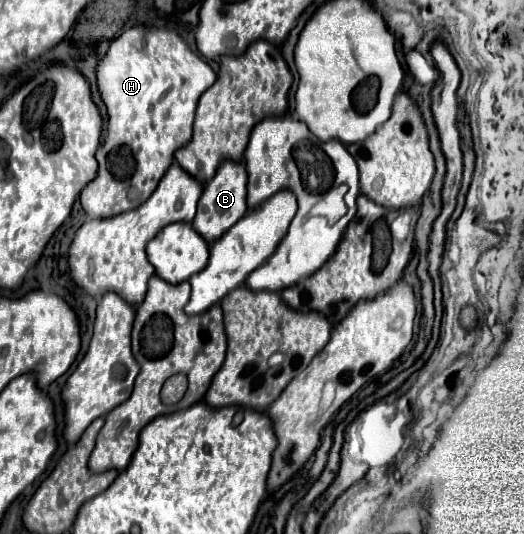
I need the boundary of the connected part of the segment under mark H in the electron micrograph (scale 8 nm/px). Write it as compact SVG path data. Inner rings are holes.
M132 26L114 38L106 50L106 56L98 62L98 88L108 108L108 128L100 150L96 152L98 172L92 182L80 194L80 202L88 216L108 218L138 208L158 186L160 178L174 160L174 152L192 138L192 122L200 94L212 86L216 72L198 54L194 54L184 38L166 28Z

